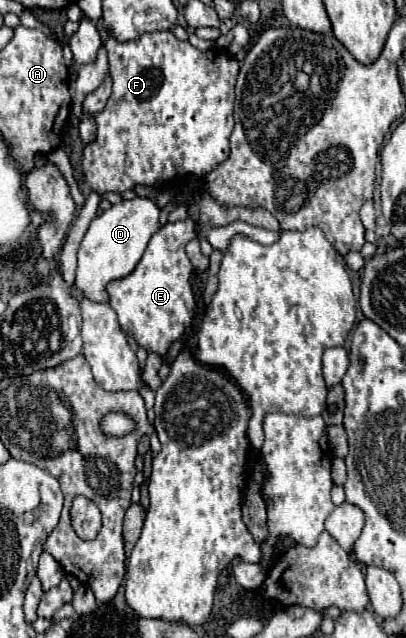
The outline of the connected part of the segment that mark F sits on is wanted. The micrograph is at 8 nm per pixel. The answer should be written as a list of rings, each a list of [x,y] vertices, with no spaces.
[[[161,30],[161,32],[151,32],[151,34],[143,34],[143,38],[137,38],[135,42],[115,42],[115,38],[111,38],[109,32],[109,40],[105,44],[107,50],[107,58],[109,58],[109,72],[113,78],[113,94],[107,102],[107,106],[103,108],[103,112],[97,114],[95,122],[97,122],[97,138],[93,144],[85,146],[83,152],[83,172],[85,172],[85,180],[89,184],[91,190],[105,194],[105,192],[117,192],[123,194],[125,190],[137,188],[137,186],[149,186],[149,188],[161,188],[167,180],[185,176],[185,174],[193,174],[199,178],[205,178],[213,168],[217,168],[221,162],[225,162],[229,158],[229,136],[233,132],[233,88],[235,88],[235,80],[239,74],[239,62],[233,56],[227,56],[221,50],[207,50],[201,52],[197,48],[193,48],[187,40],[181,42],[175,38],[173,32],[169,30]]]

